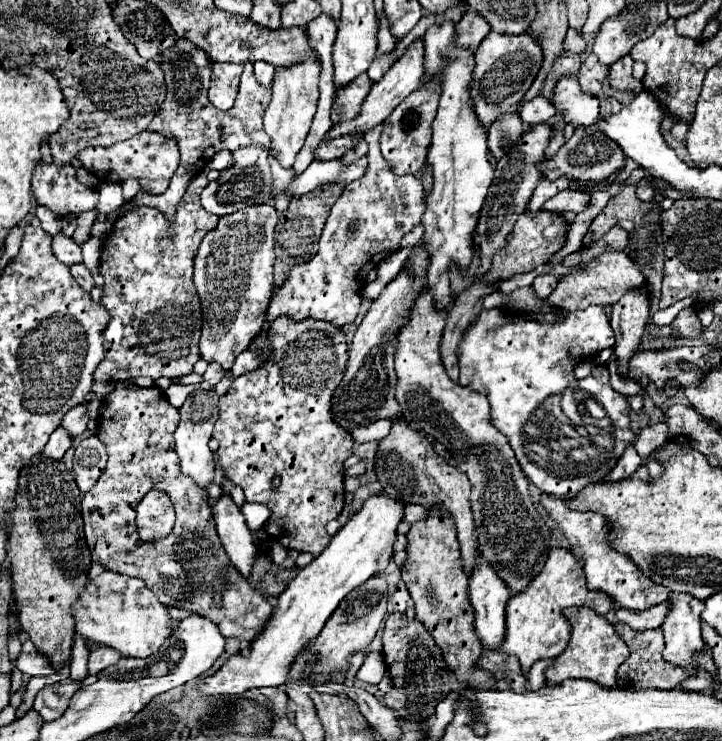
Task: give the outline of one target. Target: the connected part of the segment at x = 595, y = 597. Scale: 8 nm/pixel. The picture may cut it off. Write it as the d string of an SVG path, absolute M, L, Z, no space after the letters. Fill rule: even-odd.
M553 547L549 551L547 563L545 563L543 571L539 573L539 577L535 577L535 581L531 581L531 585L527 589L523 589L523 593L513 595L507 603L507 633L505 633L507 641L497 651L485 649L481 653L479 665L483 669L491 671L495 675L495 679L501 679L503 669L505 669L503 661L509 655L515 655L521 659L523 673L527 673L529 667L539 659L559 657L565 651L569 637L571 637L569 619L563 615L563 611L571 605L589 607L601 617L605 617L609 611L615 609L613 599L607 593L587 589L587 583L583 577L583 561L575 555L575 551L563 549L563 547Z

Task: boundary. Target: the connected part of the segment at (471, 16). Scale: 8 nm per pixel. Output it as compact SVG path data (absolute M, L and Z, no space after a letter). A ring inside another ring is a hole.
M467 11L463 19L455 25L455 45L475 51L489 33L489 29L491 27L487 25L487 21L483 21L483 17L479 17L479 13Z

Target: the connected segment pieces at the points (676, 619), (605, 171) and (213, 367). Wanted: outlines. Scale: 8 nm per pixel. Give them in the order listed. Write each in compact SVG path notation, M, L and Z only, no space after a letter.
M669 593L671 603L669 613L661 625L665 633L663 657L675 665L699 667L693 653L703 649L701 639L701 611L703 601L691 597L689 593Z
M595 125L577 127L573 137L569 139L569 143L565 143L557 151L557 155L553 159L545 159L543 161L543 177L553 181L553 179L557 179L561 175L567 175L569 179L597 183L597 181L605 181L613 173L621 171L623 163L625 163L625 155L623 155L623 151L619 149L619 145L613 139L609 139L599 129L595 129Z
M211 363L207 367L207 371L203 373L203 381L207 381L209 385L217 385L217 381L223 377L223 369L217 363Z

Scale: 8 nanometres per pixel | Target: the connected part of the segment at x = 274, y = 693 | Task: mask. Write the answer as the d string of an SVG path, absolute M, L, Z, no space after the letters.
M279 687L279 689L261 689L261 691L263 691L263 695L271 701L273 713L275 713L277 717L287 717L287 701L289 701L289 697L287 697L287 693L283 691L283 687Z

